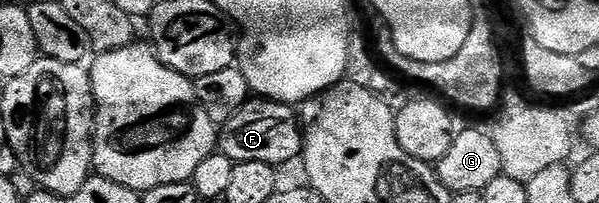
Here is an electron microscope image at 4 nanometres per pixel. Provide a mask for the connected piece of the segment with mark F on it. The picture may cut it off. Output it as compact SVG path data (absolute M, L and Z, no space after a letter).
M249 99L241 110L220 128L220 150L235 164L264 162L279 166L289 159L301 157L302 146L302 125L295 109L289 104L279 104L276 100Z

